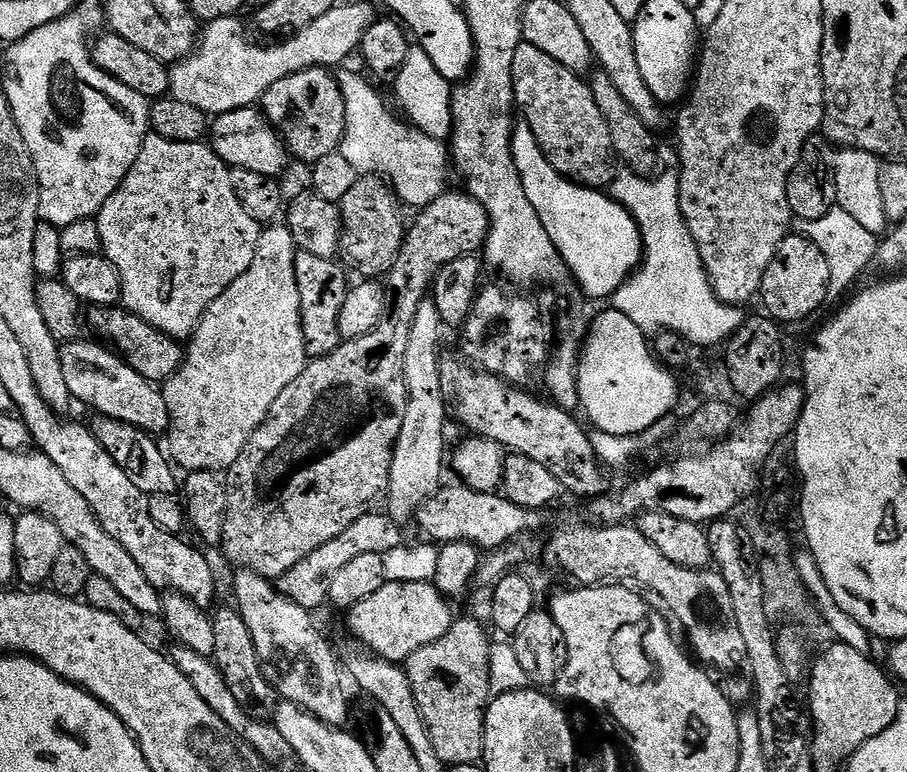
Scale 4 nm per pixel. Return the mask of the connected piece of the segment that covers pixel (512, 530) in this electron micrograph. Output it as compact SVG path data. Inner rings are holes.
M442 486L416 511L414 524L428 535L425 537L429 541L437 545L464 540L481 550L501 548L503 544L523 537L531 528L536 528L540 524L539 511L518 506L496 492L474 492L467 486L459 487Z

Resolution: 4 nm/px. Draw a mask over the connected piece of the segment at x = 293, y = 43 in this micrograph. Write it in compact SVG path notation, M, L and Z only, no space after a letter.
M337 3L322 18L314 18L310 26L292 33L291 36L272 42L267 48L264 44L255 44L250 37L244 33L244 24L239 15L209 20L203 25L198 36L198 43L193 52L185 60L177 60L170 68L170 95L178 102L187 102L197 110L205 112L209 118L215 118L226 114L230 110L242 110L259 105L263 101L266 90L274 86L274 82L282 82L282 78L290 78L290 74L298 74L307 68L335 69L335 64L340 64L348 55L355 53L362 42L362 34L370 30L370 26L378 18L368 4L344 4Z

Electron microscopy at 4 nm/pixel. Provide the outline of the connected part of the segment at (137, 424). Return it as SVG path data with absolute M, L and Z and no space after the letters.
M79 339L61 347L62 374L66 374L66 386L70 386L73 401L77 405L85 404L86 407L93 408L93 413L109 416L118 422L126 422L143 432L167 433L168 411L163 391L146 378L142 378L142 374L130 367L123 356L101 343L95 343L90 344Z

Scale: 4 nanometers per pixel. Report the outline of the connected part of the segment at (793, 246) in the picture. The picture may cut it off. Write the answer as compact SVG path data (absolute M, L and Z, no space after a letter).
M789 234L778 246L774 262L762 278L759 299L764 300L763 311L781 325L787 326L795 320L804 320L812 316L828 300L827 288L830 286L829 263L825 255L813 241L806 236Z

